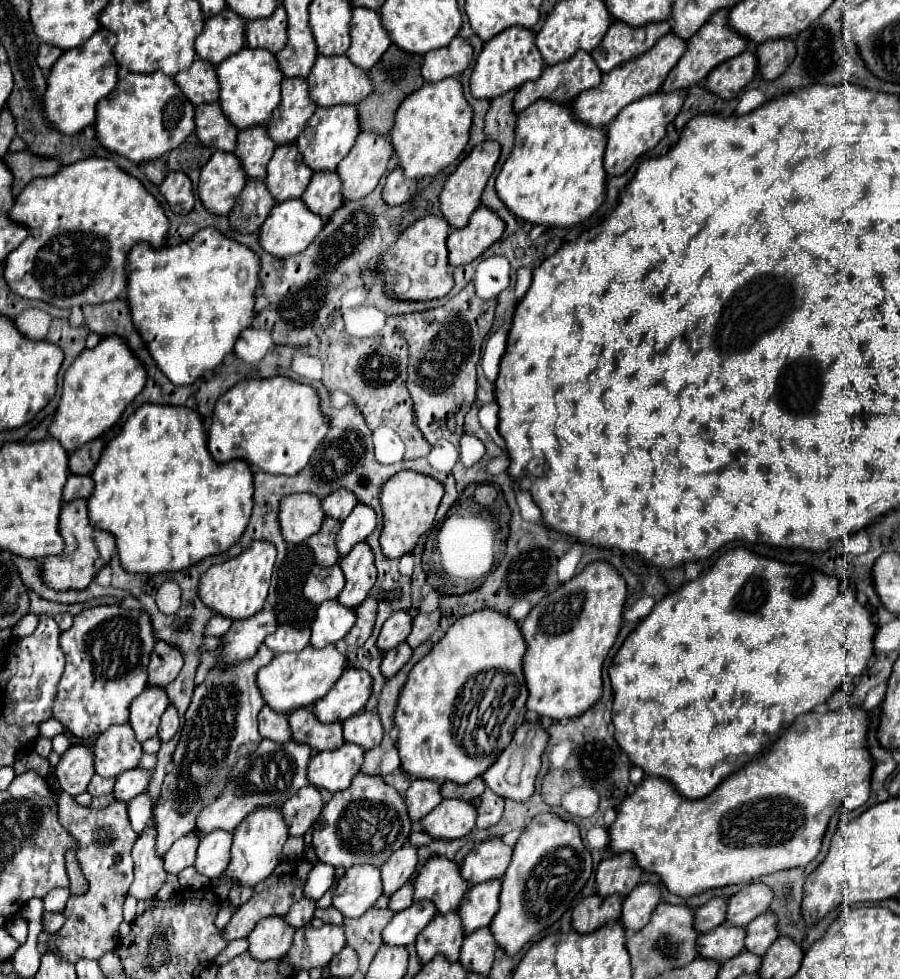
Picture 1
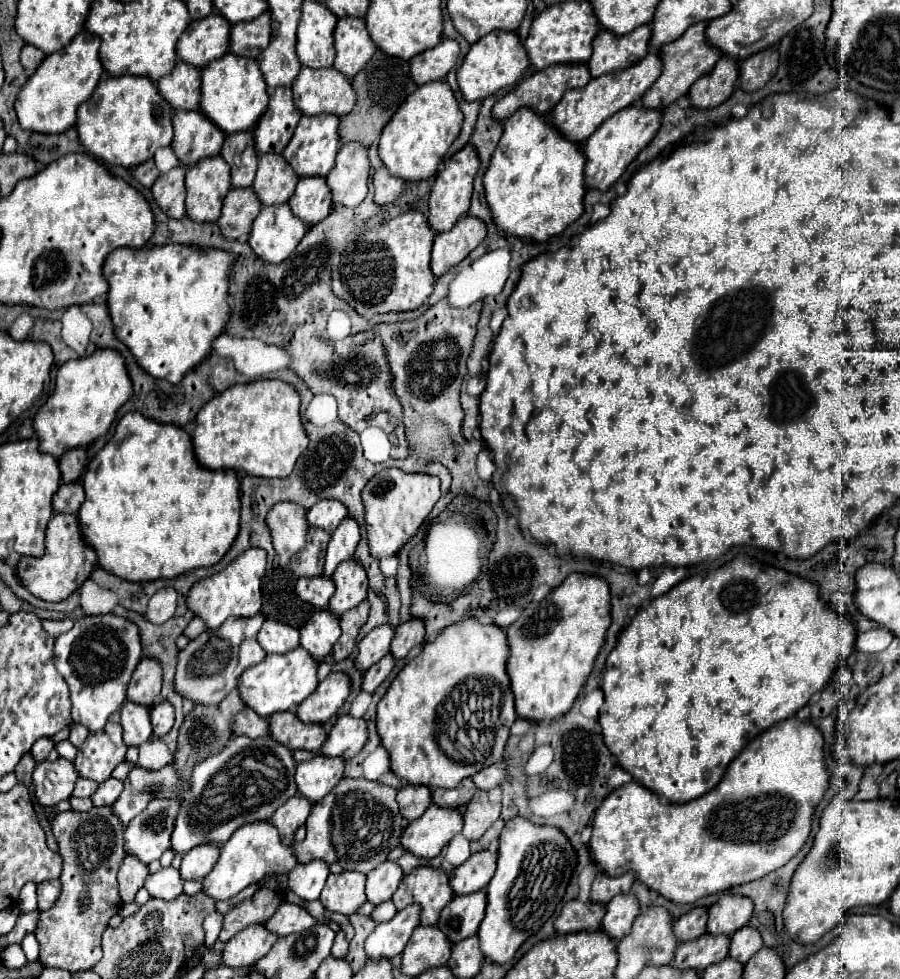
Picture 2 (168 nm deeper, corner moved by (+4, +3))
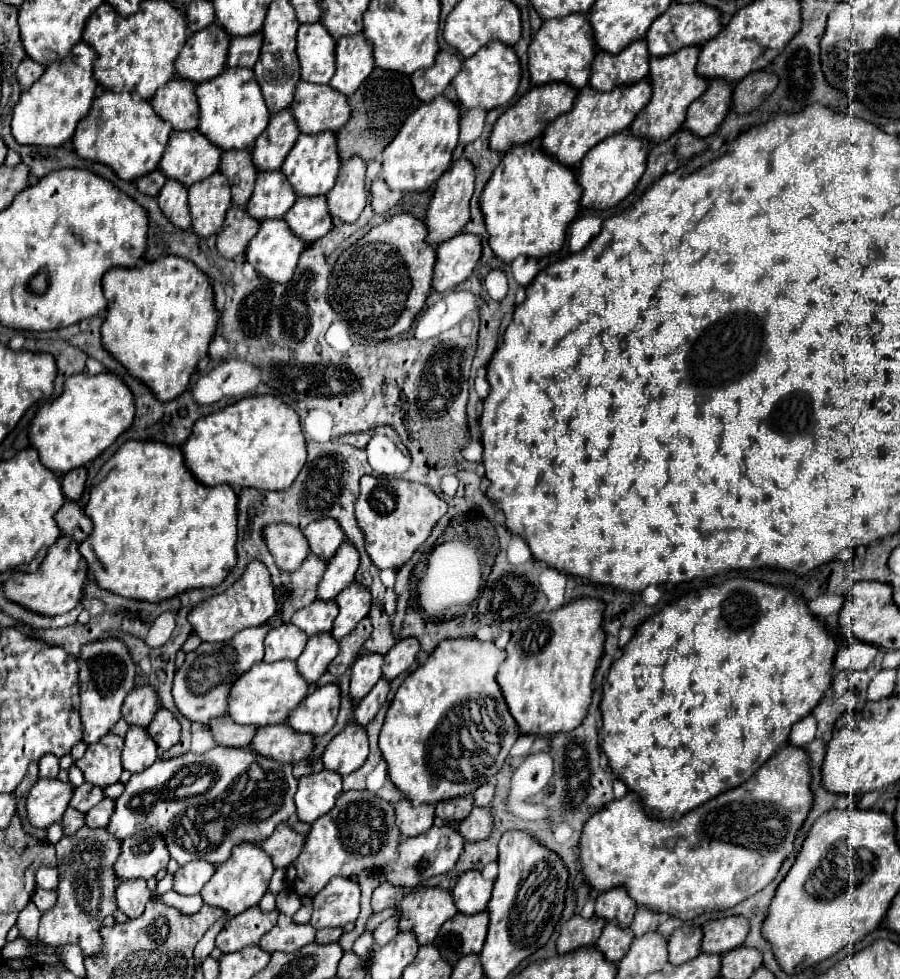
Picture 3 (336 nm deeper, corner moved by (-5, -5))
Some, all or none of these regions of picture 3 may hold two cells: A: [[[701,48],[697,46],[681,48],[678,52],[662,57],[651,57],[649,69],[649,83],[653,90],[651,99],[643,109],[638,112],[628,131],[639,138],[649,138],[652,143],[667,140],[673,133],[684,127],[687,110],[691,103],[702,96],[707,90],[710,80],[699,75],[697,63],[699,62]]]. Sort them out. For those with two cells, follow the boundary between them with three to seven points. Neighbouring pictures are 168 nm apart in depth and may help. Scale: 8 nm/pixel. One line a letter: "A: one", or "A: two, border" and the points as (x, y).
A: one

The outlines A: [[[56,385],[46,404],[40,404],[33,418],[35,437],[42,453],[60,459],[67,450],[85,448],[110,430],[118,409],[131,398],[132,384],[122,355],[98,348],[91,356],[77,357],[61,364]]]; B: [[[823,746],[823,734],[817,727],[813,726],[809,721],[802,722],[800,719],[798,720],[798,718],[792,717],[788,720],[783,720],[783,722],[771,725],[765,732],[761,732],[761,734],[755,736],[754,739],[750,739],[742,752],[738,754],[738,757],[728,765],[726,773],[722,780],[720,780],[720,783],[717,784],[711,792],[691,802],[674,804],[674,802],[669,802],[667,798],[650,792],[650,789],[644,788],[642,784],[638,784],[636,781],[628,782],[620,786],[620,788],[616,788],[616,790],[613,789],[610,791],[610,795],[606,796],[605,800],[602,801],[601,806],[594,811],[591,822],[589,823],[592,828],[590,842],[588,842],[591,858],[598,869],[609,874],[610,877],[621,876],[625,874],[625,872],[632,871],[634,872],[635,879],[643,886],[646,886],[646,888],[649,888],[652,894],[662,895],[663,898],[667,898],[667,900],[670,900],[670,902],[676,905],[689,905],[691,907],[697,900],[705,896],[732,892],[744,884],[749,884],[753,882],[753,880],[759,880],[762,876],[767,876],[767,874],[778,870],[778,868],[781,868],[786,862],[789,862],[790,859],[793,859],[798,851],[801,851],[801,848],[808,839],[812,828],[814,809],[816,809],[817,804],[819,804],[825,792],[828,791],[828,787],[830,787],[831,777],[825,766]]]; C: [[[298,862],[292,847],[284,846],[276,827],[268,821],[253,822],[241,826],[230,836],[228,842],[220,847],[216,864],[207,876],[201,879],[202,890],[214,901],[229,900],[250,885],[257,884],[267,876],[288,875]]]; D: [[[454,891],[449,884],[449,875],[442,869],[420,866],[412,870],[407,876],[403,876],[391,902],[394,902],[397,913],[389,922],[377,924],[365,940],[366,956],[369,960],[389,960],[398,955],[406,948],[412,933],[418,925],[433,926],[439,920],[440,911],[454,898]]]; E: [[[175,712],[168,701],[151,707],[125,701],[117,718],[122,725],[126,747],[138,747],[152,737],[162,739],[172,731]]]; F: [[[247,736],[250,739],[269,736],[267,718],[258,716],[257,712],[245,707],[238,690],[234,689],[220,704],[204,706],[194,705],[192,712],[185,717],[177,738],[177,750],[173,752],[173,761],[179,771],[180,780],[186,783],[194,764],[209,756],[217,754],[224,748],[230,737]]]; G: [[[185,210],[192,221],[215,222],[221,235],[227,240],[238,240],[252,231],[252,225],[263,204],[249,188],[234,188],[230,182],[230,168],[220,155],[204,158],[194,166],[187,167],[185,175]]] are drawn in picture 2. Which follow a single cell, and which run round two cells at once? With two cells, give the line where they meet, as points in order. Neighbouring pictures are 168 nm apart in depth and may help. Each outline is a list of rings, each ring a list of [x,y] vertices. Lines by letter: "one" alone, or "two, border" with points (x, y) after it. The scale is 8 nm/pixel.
A: one
B: one
C: one
D: two, border (397, 911), (409, 903), (415, 903), (420, 910), (420, 924)
E: two, border (149, 707), (149, 721), (153, 736)
F: two, border (244, 707), (231, 719), (230, 732), (233, 736)
G: two, border (232, 187), (222, 200), (217, 222)

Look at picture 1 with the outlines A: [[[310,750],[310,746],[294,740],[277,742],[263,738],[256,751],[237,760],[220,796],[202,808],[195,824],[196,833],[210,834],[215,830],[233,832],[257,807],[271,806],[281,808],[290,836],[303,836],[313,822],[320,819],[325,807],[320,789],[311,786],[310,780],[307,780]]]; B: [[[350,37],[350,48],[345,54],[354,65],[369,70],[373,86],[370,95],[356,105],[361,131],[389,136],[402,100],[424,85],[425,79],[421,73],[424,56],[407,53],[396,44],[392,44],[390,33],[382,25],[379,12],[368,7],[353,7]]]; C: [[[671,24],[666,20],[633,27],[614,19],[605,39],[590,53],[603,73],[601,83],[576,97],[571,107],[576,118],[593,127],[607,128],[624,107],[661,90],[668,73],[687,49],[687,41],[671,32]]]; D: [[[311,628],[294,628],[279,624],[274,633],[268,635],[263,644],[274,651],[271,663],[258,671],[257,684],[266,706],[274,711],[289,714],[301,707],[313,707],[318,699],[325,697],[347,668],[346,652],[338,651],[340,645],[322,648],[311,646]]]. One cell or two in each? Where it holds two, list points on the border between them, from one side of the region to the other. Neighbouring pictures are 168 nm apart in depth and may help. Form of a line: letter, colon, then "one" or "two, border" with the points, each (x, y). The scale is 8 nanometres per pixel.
A: two, border (310, 786), (298, 789), (281, 808)
B: two, border (391, 43), (380, 57), (368, 69)
C: two, border (670, 32), (633, 59), (603, 73)
D: two, border (309, 644), (297, 651), (284, 651), (275, 654)

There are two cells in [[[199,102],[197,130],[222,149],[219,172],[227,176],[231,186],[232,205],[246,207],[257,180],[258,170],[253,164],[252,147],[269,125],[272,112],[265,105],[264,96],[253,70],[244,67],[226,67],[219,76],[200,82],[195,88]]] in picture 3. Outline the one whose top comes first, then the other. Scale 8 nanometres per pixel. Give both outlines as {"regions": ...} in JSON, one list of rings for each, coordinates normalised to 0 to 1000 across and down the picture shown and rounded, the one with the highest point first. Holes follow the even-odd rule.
{"regions":[[[[251,68],[243,78],[219,86],[217,94],[221,104],[219,133],[247,154],[279,153],[283,143],[299,128],[302,114],[294,107],[290,89],[278,69]]],[[[278,152],[247,154],[243,176],[252,180],[257,190],[258,209],[273,211],[286,184],[287,174],[281,168]]]]}

